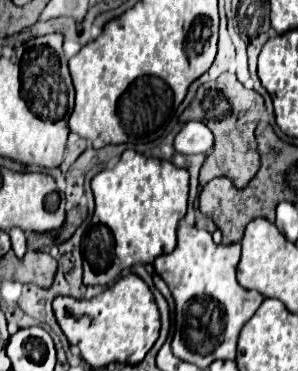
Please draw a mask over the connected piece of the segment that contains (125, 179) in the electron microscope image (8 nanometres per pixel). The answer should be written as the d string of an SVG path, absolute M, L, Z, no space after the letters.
M125 150L121 160L107 170L101 170L93 180L91 188L95 194L95 214L93 220L97 224L105 224L109 232L113 232L113 260L105 256L105 260L85 260L83 264L83 284L85 286L107 286L113 282L123 268L129 268L133 264L151 264L157 256L171 252L177 244L175 232L177 232L179 220L187 212L187 194L189 194L189 172L183 168L173 166L167 160L157 158L145 158L143 154L137 154L135 150Z

